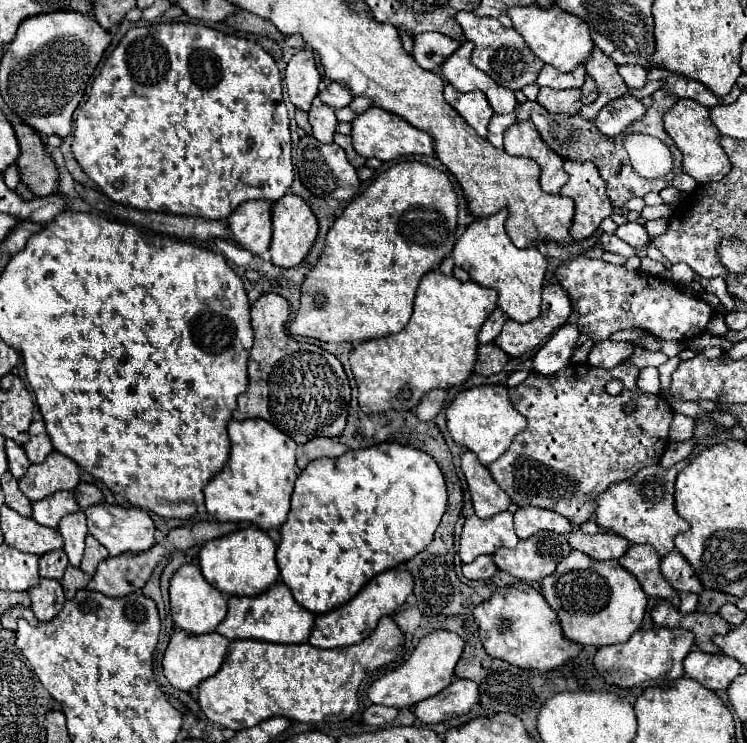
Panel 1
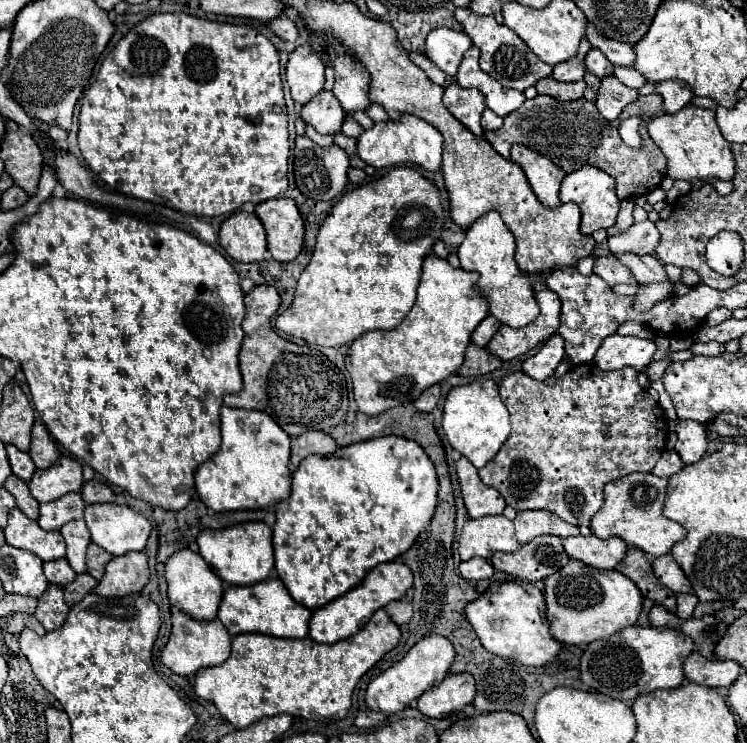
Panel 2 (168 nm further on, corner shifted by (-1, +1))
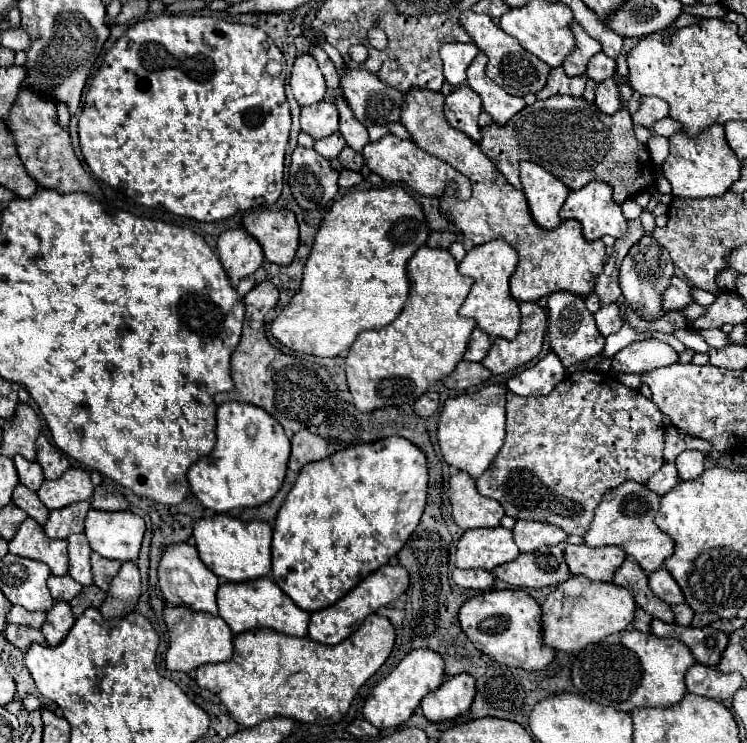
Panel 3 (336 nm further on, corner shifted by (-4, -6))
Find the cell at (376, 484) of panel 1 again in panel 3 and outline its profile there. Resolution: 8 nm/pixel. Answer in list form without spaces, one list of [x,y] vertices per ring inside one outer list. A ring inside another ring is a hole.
[[[403,437],[341,449],[317,463],[305,465],[281,505],[273,527],[273,581],[295,605],[313,613],[339,601],[361,577],[385,565],[401,551],[417,527],[427,499],[427,459],[423,451]]]

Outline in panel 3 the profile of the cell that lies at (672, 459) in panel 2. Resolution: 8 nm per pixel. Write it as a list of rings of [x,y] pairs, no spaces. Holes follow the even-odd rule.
[[[665,463],[649,481],[647,481],[647,487],[651,491],[655,491],[657,495],[665,495],[669,489],[673,489],[675,485],[679,483],[679,477],[677,477],[677,467],[675,463]]]

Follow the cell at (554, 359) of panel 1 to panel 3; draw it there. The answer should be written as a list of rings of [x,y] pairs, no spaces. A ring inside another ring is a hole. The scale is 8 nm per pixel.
[[[549,353],[541,361],[537,361],[533,367],[527,367],[521,373],[513,375],[505,383],[505,387],[511,393],[517,393],[521,397],[549,395],[555,389],[555,385],[565,379],[565,375],[567,371],[561,365],[559,357],[555,353]]]

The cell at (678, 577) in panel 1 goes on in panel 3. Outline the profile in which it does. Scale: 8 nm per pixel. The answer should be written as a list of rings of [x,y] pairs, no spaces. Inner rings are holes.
[[[659,569],[655,573],[649,575],[649,589],[659,597],[663,599],[665,603],[673,605],[673,603],[683,603],[683,593],[679,589],[679,585],[669,577],[669,571],[667,569]]]

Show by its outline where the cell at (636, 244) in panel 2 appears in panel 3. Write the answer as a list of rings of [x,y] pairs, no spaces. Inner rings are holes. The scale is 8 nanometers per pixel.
[[[645,235],[643,239],[639,239],[629,253],[625,255],[621,269],[619,269],[619,285],[621,285],[621,293],[623,293],[623,303],[627,307],[631,307],[633,311],[637,311],[641,315],[641,319],[645,321],[657,321],[665,315],[663,307],[661,307],[661,299],[665,289],[669,287],[669,281],[673,277],[673,261],[669,257],[669,251],[665,247],[661,247],[653,237]]]

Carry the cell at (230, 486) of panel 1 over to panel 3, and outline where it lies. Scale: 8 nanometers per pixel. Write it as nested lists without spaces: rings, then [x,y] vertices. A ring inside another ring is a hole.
[[[221,403],[217,407],[217,443],[207,457],[195,461],[187,471],[187,481],[193,495],[215,513],[225,513],[237,507],[259,507],[273,499],[281,489],[287,461],[289,437],[283,427],[257,405]]]

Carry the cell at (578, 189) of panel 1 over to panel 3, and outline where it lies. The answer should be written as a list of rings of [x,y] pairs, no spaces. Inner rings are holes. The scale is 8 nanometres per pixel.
[[[591,181],[579,191],[571,191],[559,217],[561,221],[577,219],[587,241],[601,239],[603,235],[617,239],[627,231],[627,219],[623,217],[621,207],[611,199],[609,185],[603,185],[601,181]]]

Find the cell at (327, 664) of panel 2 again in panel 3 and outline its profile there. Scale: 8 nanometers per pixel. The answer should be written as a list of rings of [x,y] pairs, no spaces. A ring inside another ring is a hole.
[[[373,613],[365,619],[361,629],[357,629],[349,639],[337,645],[321,645],[309,637],[291,637],[277,633],[273,629],[251,629],[235,635],[235,653],[225,663],[207,663],[195,671],[199,687],[205,687],[219,695],[227,711],[241,727],[255,727],[257,723],[273,717],[291,717],[303,723],[333,725],[342,721],[359,687],[385,663],[395,643],[395,627],[387,617]]]

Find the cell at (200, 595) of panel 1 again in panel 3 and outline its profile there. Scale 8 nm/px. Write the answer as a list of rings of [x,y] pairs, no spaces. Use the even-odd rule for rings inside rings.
[[[167,543],[159,561],[159,587],[165,599],[171,605],[187,605],[193,611],[205,611],[217,615],[215,593],[219,587],[219,579],[203,565],[197,555],[197,549],[191,543]]]

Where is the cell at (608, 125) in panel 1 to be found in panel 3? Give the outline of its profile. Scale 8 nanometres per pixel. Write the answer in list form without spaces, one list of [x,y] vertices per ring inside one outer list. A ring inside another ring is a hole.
[[[605,79],[597,85],[597,91],[595,91],[595,105],[611,115],[619,109],[619,97],[617,97],[617,85],[613,79]]]

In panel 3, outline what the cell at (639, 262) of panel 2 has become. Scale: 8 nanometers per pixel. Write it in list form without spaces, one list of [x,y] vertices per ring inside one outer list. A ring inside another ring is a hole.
[[[673,277],[669,289],[663,295],[663,309],[665,311],[683,311],[691,303],[693,303],[691,285],[687,285],[685,279]]]

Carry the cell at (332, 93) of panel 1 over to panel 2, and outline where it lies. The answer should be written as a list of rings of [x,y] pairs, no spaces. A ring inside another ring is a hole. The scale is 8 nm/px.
[[[340,54],[334,60],[334,70],[336,70],[336,84],[332,92],[340,100],[342,108],[346,112],[366,110],[370,106],[366,68],[348,54]]]

